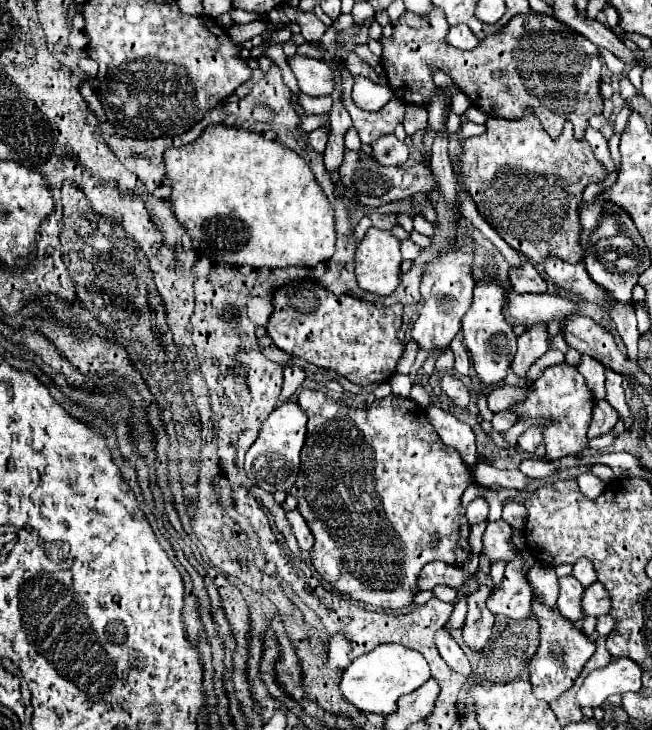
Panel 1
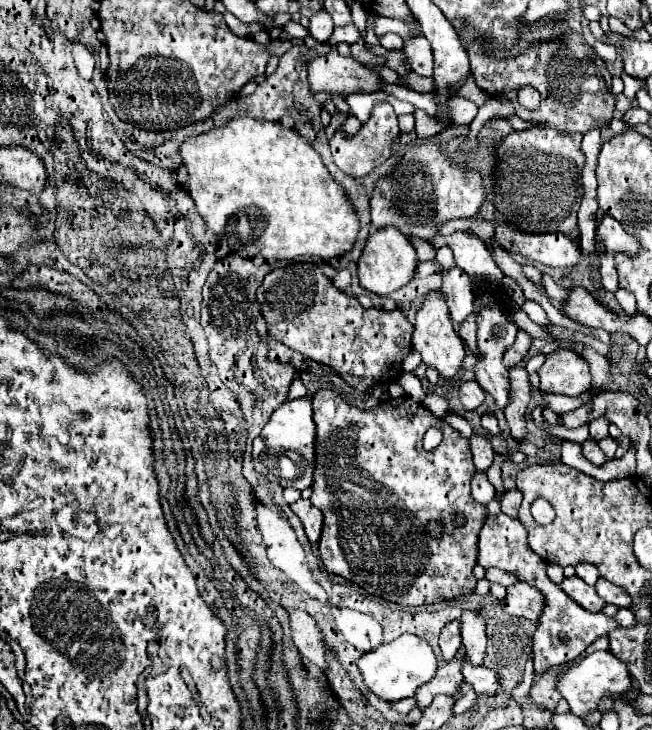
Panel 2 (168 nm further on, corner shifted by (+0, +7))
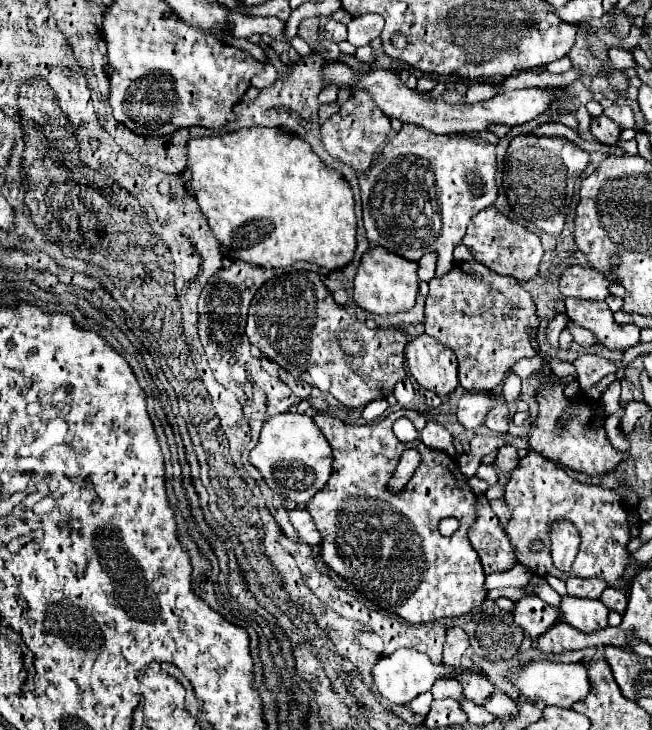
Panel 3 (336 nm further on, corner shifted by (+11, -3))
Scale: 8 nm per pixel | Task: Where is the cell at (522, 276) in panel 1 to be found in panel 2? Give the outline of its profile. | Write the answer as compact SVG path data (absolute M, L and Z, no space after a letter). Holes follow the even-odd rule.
M542 274L540 286L544 288L544 292L548 294L548 298L550 298L552 302L562 302L562 300L568 296L568 290L562 288L562 286L558 286L558 284L548 276L548 274Z

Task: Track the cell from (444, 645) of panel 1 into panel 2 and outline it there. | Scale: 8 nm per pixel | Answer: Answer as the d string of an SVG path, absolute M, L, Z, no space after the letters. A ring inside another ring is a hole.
M466 658L462 662L462 666L464 666L464 680L468 684L472 684L472 688L478 694L490 694L490 696L496 694L498 676L496 676L494 670L486 668L486 666L472 666Z

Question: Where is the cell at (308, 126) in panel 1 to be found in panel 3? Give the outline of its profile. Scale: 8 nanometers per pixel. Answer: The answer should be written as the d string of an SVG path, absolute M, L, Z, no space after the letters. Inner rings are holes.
M473 84L467 90L467 102L483 102L483 100L491 100L493 96L499 96L501 88L497 88L495 84Z

